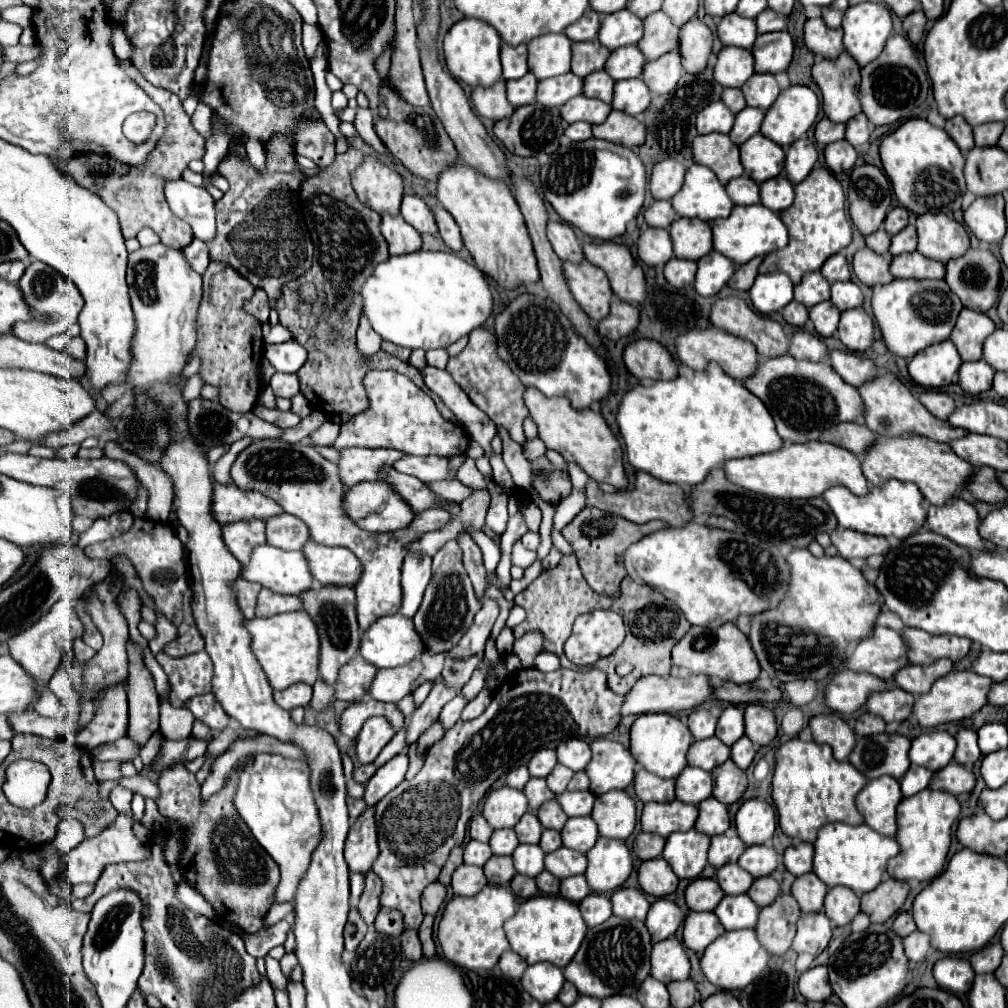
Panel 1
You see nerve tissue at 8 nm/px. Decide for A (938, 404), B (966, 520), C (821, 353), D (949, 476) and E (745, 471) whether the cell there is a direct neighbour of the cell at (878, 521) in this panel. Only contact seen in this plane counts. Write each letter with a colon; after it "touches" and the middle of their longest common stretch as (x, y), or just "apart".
A: apart
B: touches (926, 513)
C: apart
D: touches (904, 481)
E: touches (847, 489)

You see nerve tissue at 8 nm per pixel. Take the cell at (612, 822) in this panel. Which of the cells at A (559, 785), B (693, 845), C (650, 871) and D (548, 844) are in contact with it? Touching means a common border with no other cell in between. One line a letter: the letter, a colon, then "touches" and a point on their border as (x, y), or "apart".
A: apart
B: apart
C: apart
D: apart

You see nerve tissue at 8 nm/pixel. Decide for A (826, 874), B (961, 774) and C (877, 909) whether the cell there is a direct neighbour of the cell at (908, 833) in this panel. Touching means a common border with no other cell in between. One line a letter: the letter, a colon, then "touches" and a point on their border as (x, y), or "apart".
A: touches (894, 855)
B: touches (943, 791)
C: touches (898, 879)

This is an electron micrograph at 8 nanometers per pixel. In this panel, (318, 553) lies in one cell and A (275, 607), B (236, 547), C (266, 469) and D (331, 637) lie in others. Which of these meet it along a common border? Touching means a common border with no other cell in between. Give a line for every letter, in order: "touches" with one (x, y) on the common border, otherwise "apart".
A: apart
B: apart
C: touches (347, 549)
D: touches (335, 585)

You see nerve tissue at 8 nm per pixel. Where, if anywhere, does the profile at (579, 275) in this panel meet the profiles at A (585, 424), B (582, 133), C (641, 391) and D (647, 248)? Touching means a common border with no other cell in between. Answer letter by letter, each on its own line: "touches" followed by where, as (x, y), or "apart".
A: apart
B: apart
C: apart
D: apart

